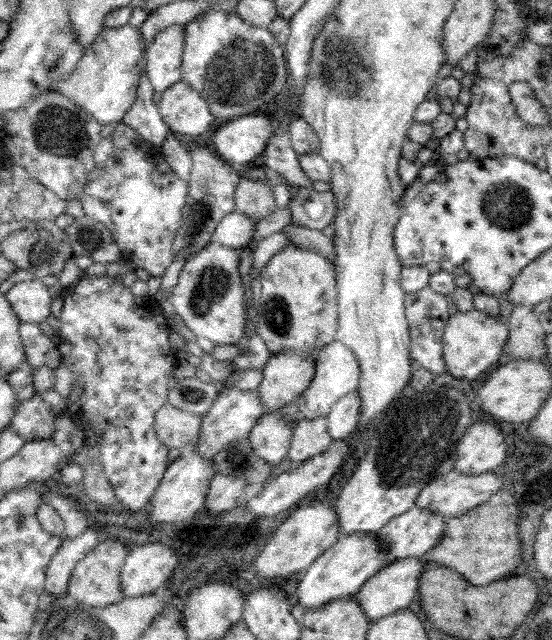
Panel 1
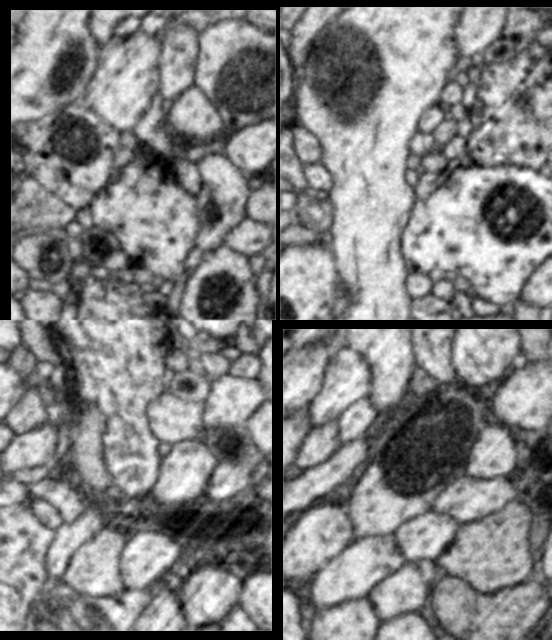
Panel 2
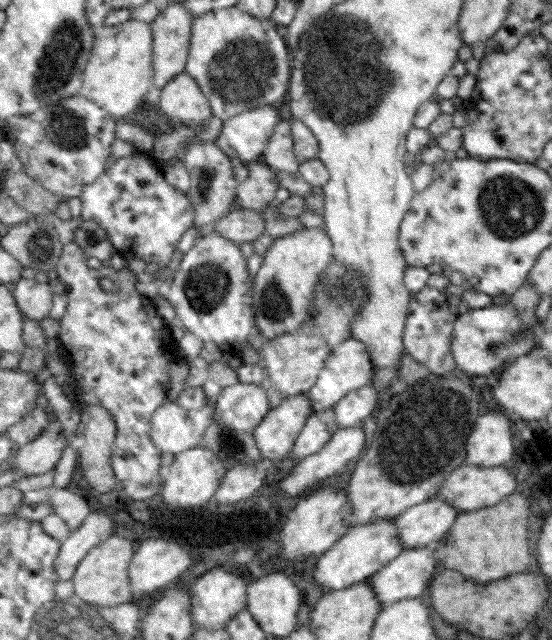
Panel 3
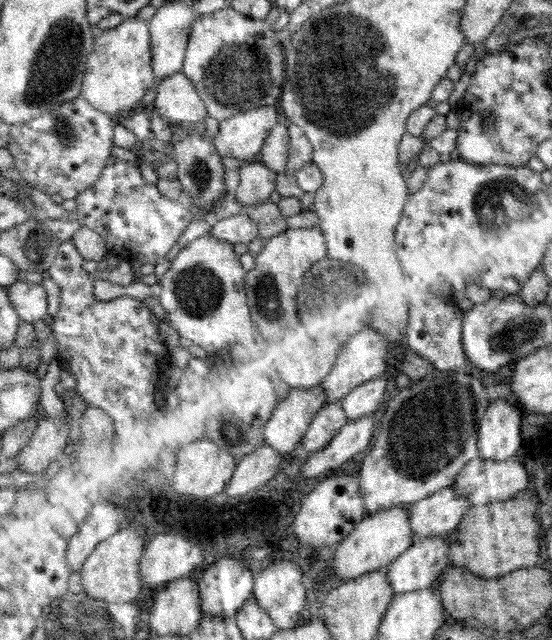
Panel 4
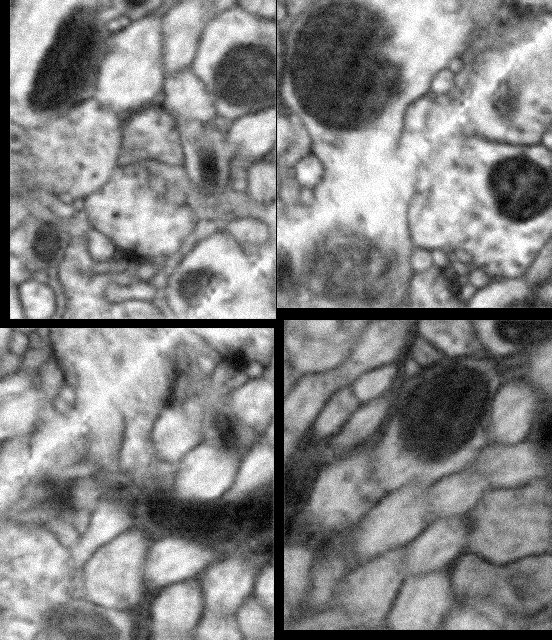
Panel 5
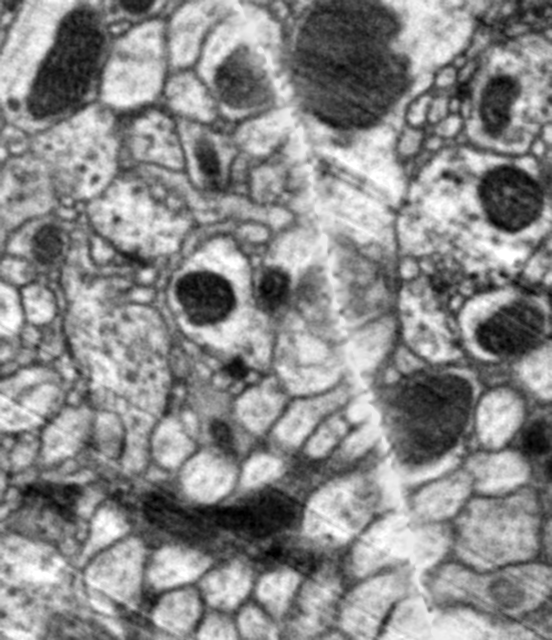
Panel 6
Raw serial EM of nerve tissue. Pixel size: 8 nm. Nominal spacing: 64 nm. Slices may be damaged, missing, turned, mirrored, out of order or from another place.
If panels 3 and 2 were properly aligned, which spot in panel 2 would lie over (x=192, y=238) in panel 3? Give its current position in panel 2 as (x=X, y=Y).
(x=202, y=247)

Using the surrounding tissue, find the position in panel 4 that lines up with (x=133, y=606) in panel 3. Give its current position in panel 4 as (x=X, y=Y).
(x=139, y=602)

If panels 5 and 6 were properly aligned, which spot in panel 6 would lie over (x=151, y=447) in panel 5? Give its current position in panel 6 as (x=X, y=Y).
(x=149, y=455)

